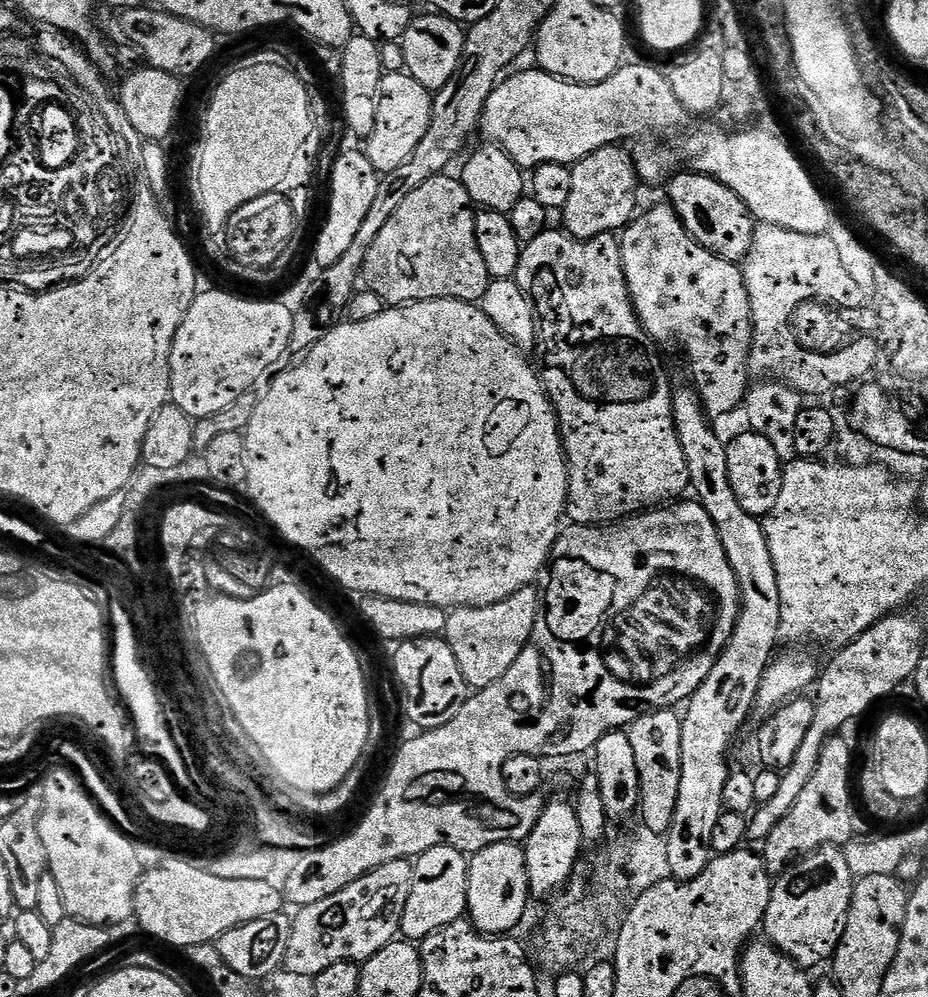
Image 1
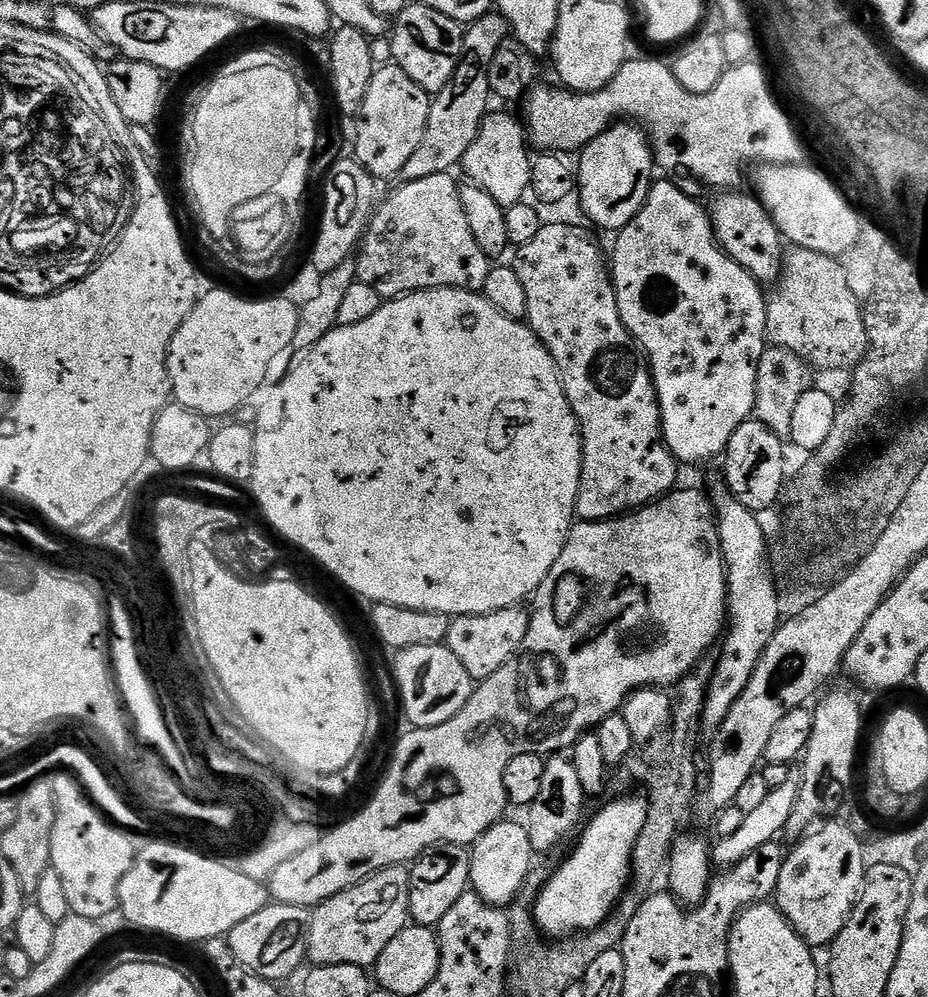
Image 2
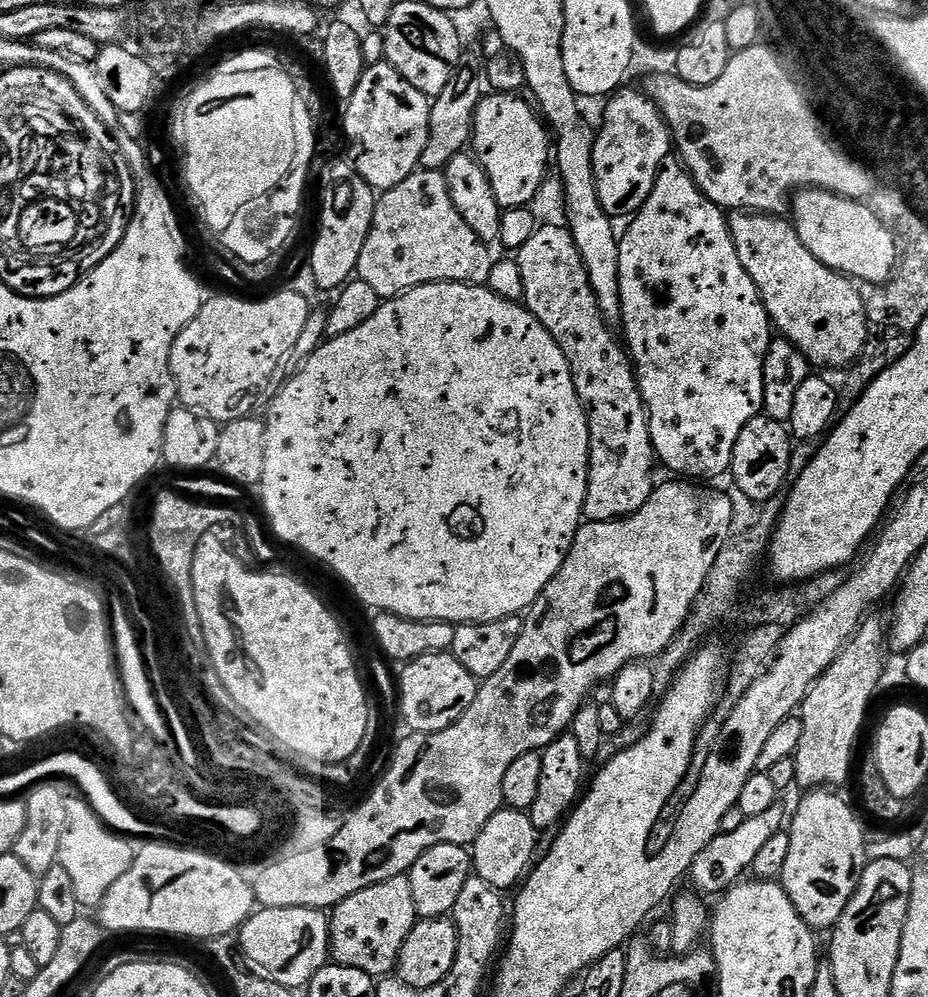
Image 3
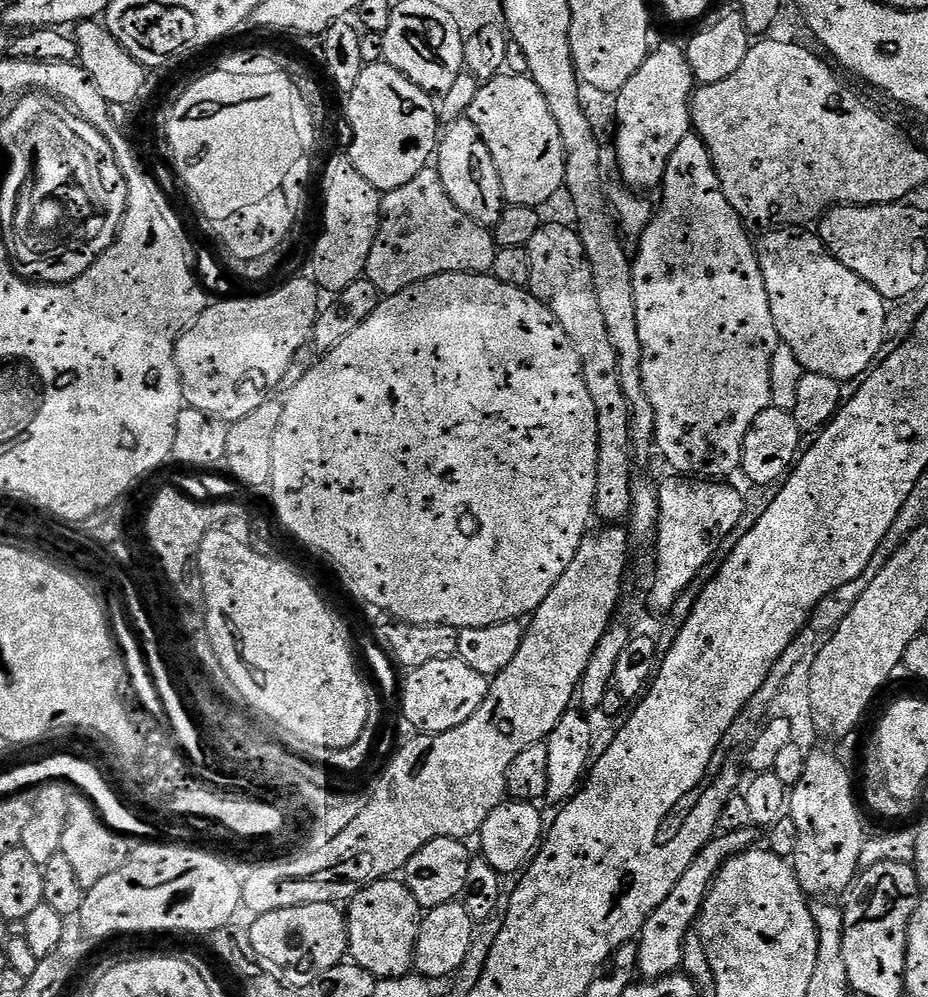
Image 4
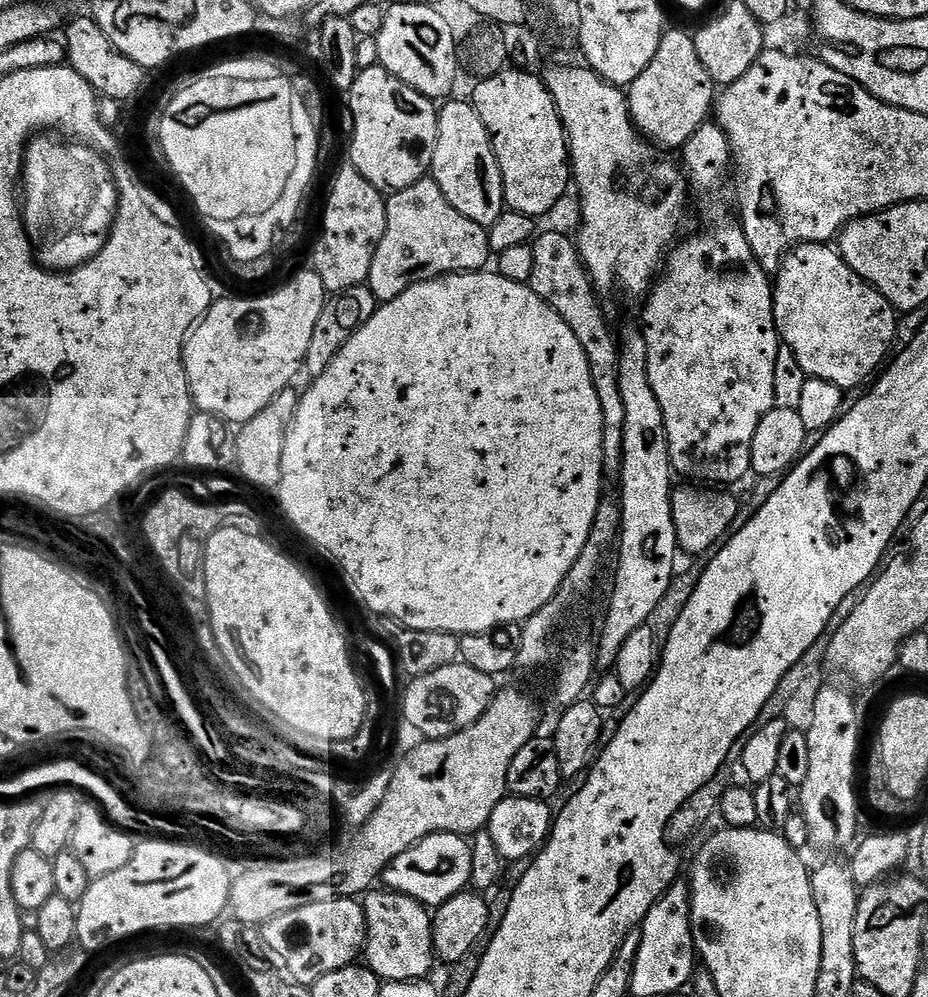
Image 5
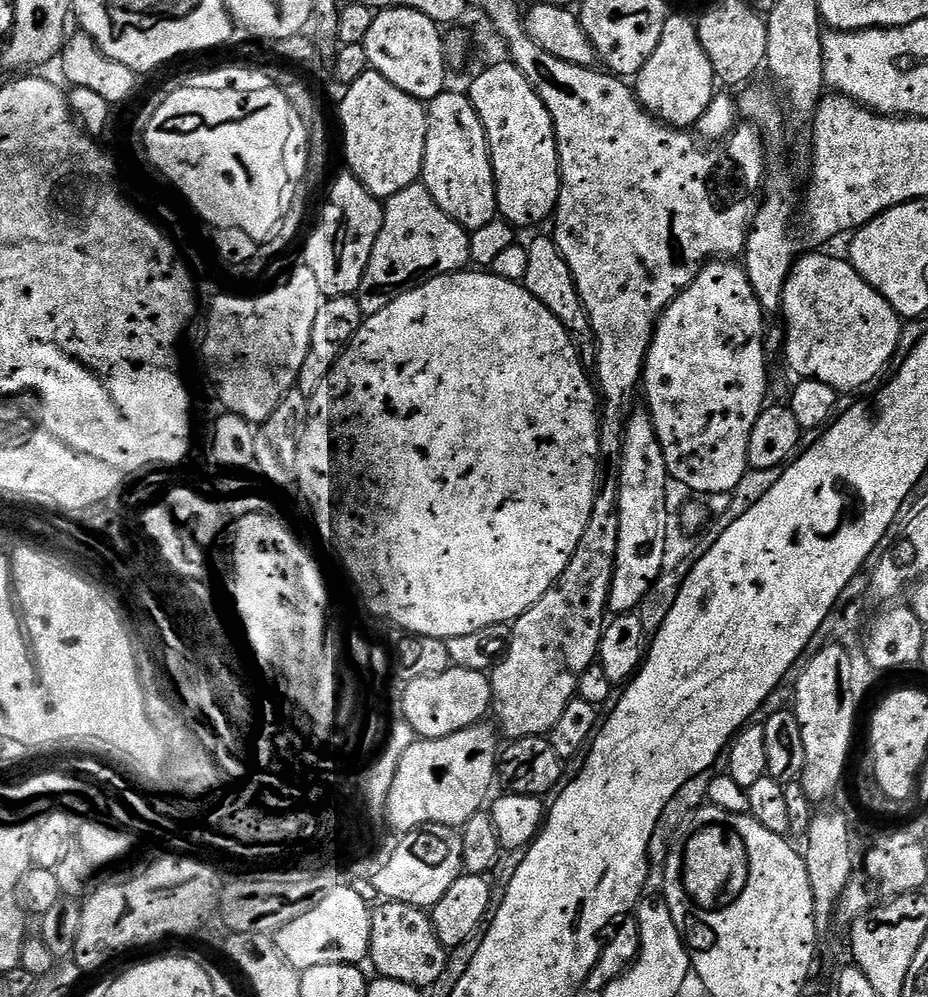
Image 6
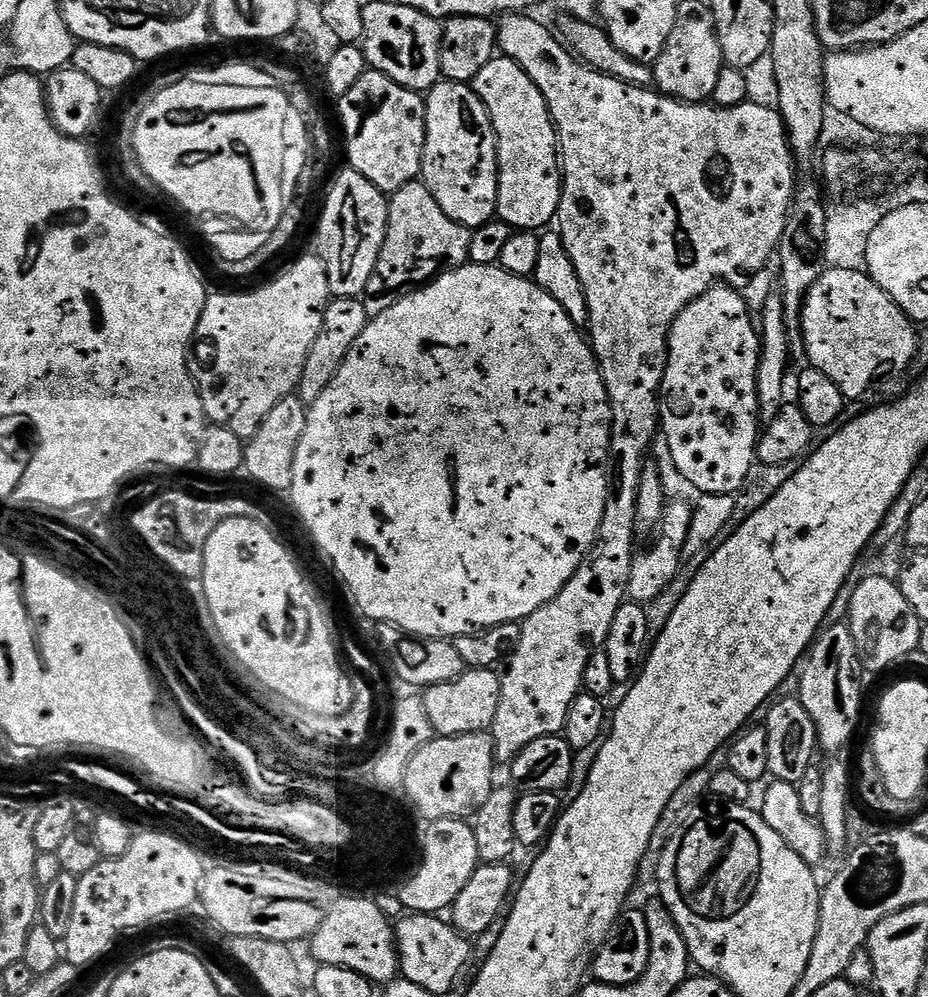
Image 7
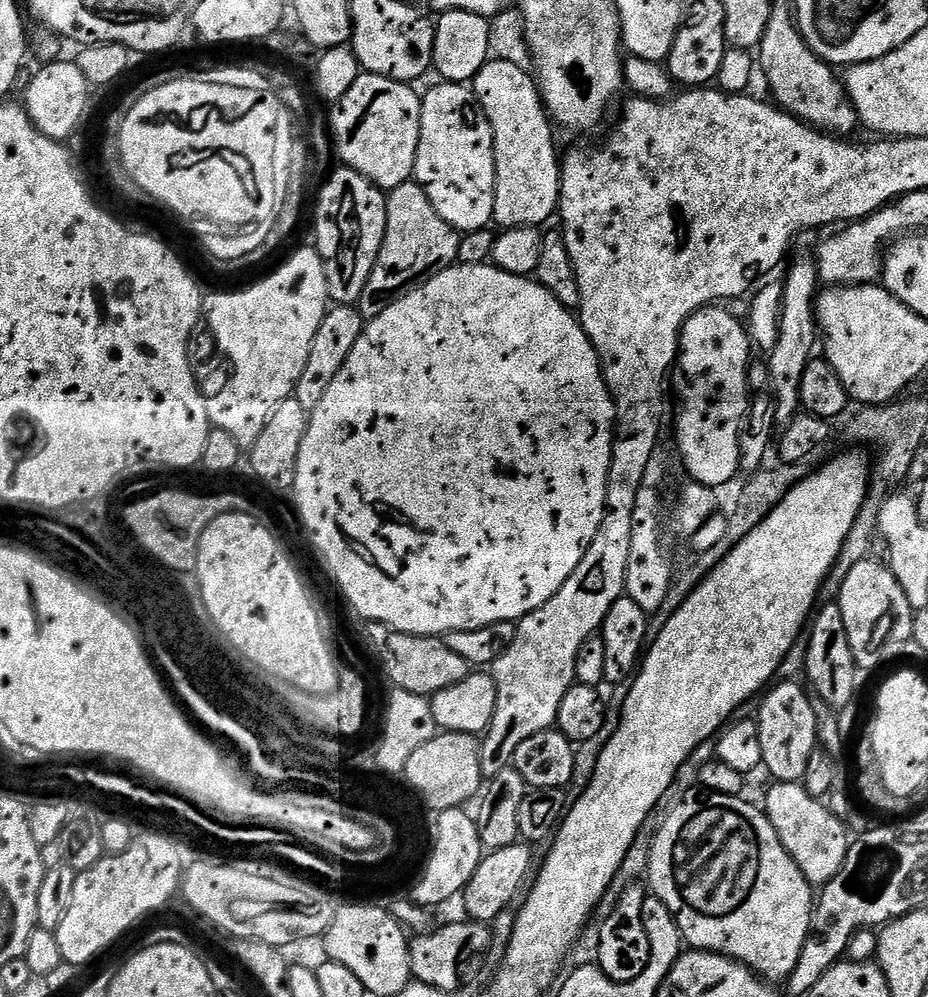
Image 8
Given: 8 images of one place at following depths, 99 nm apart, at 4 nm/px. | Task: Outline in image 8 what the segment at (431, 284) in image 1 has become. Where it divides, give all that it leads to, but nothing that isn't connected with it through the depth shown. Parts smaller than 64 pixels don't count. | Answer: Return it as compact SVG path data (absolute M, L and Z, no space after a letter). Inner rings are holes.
M415 179L407 180L402 186L391 189L386 199L386 234L382 238L374 270L358 301L365 321L378 318L382 310L394 306L394 302L406 298L406 294L418 290L423 284L430 282L430 278L457 263L461 233L446 223L438 210L434 210L430 198L426 198L426 190L422 190L422 186Z

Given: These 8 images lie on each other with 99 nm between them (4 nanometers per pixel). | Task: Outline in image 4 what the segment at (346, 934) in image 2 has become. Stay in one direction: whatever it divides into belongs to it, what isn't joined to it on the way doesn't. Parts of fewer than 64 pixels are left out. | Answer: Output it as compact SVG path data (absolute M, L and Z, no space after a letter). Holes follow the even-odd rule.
M403 879L375 880L360 889L346 908L348 918L348 956L351 963L365 968L380 980L397 980L413 971L414 950L422 919L419 902L410 894Z

